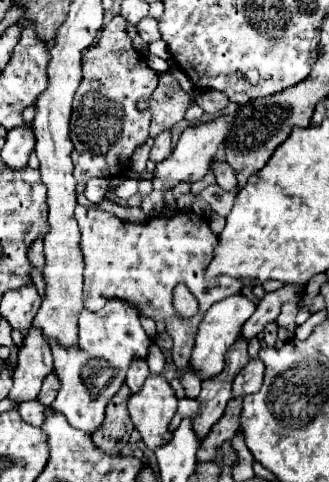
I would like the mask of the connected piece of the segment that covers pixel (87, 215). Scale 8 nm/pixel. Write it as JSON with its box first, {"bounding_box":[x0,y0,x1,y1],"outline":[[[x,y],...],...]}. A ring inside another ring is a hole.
{"bounding_box":[76,206,242,370],"outline":[[[76,206],[76,220],[80,226],[80,248],[84,256],[84,308],[90,312],[100,310],[108,300],[120,298],[132,304],[140,314],[152,320],[162,320],[166,332],[172,336],[172,360],[176,368],[184,370],[190,360],[194,336],[206,310],[242,290],[242,282],[230,276],[216,276],[214,280],[204,278],[204,270],[212,262],[212,252],[218,244],[218,236],[210,230],[204,218],[194,212],[178,212],[166,220],[162,216],[152,218],[148,224],[130,224],[114,214],[94,208]],[[184,282],[198,300],[198,314],[184,320],[176,314],[172,304],[172,290]]]}

